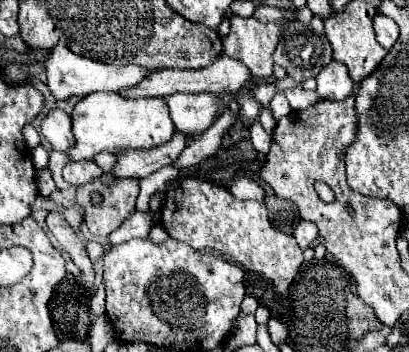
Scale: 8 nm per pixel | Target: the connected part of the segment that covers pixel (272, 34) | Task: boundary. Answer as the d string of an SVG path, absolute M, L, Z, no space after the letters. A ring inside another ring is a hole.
M232 17L230 35L222 39L224 55L242 61L252 77L272 77L272 53L286 23L260 23L254 17Z

